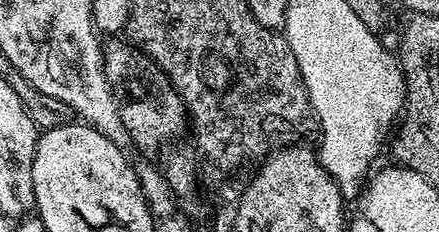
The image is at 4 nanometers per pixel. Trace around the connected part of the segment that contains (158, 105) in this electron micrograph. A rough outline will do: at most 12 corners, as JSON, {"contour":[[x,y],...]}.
{"contour":[[121,37],[105,76],[132,146],[153,157],[186,134],[181,94]]}

